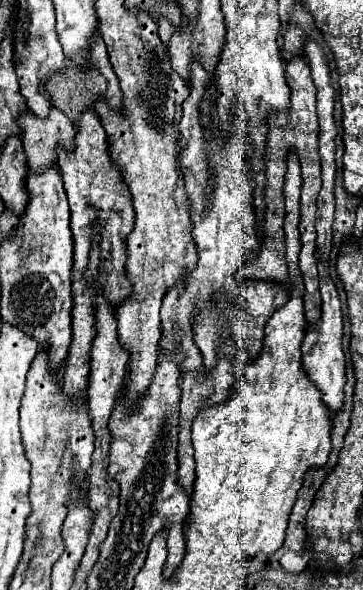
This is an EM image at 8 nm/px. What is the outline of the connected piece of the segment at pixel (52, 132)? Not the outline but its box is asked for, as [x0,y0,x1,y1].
[20,108,74,174]

